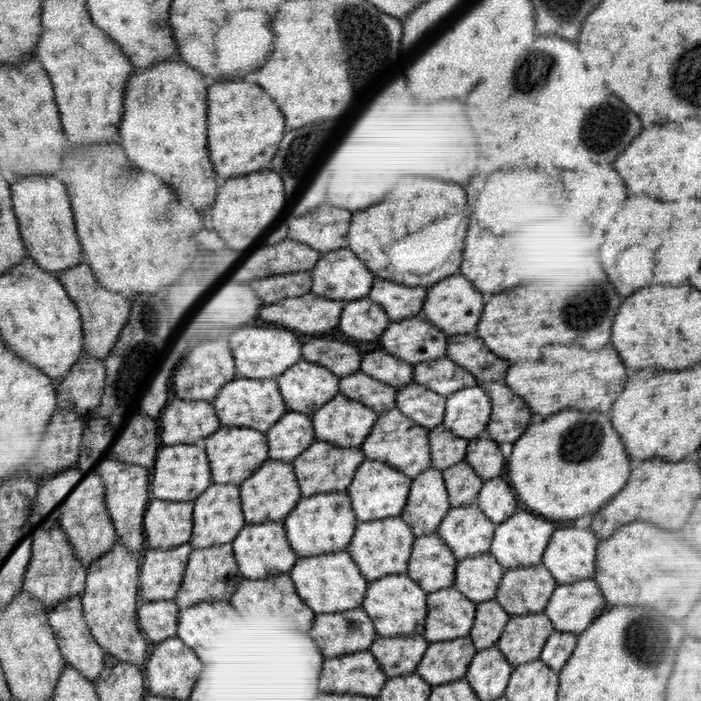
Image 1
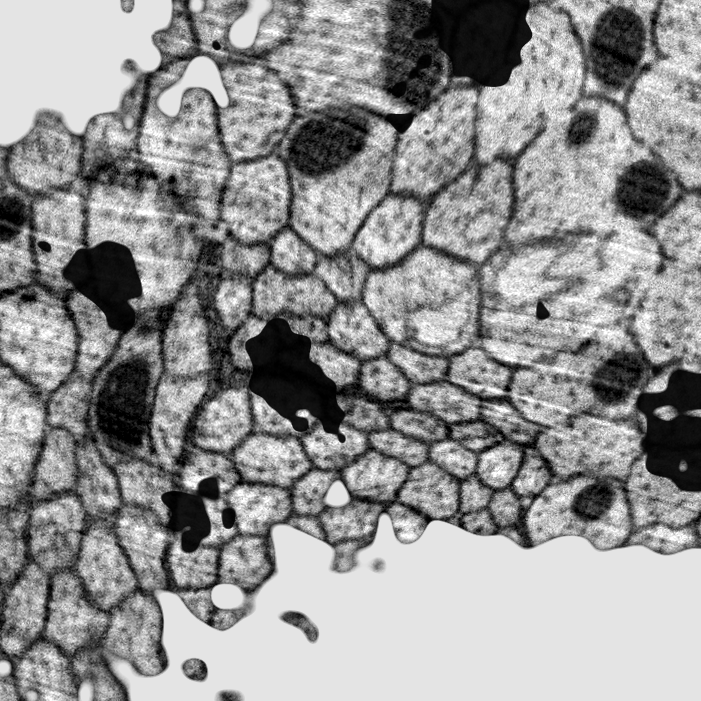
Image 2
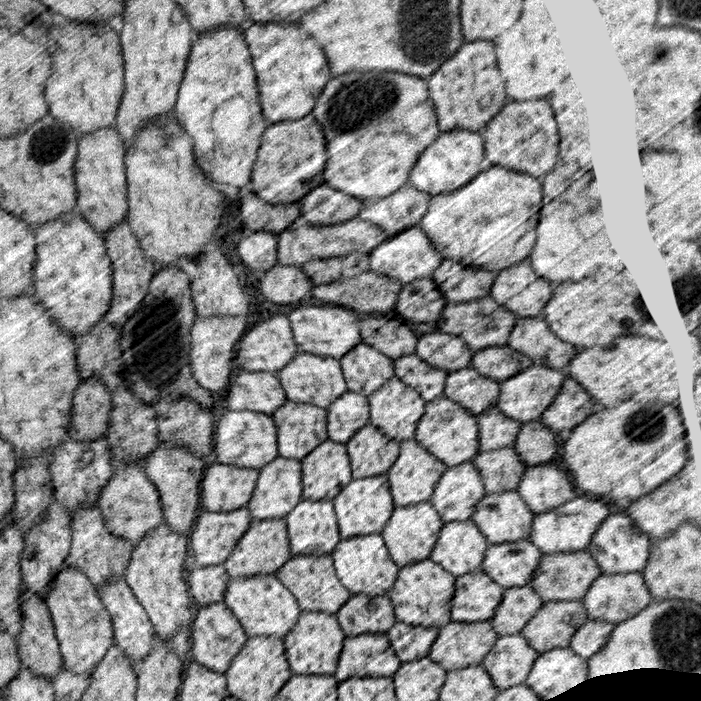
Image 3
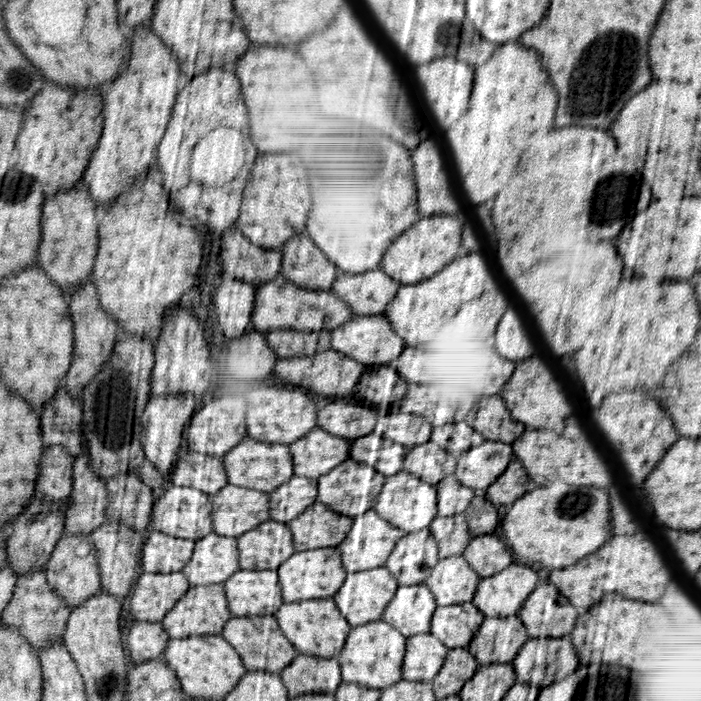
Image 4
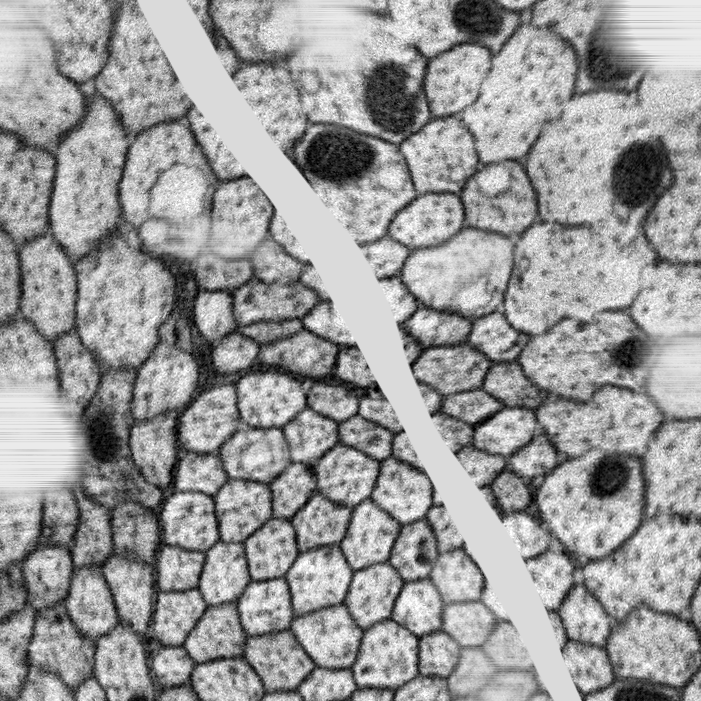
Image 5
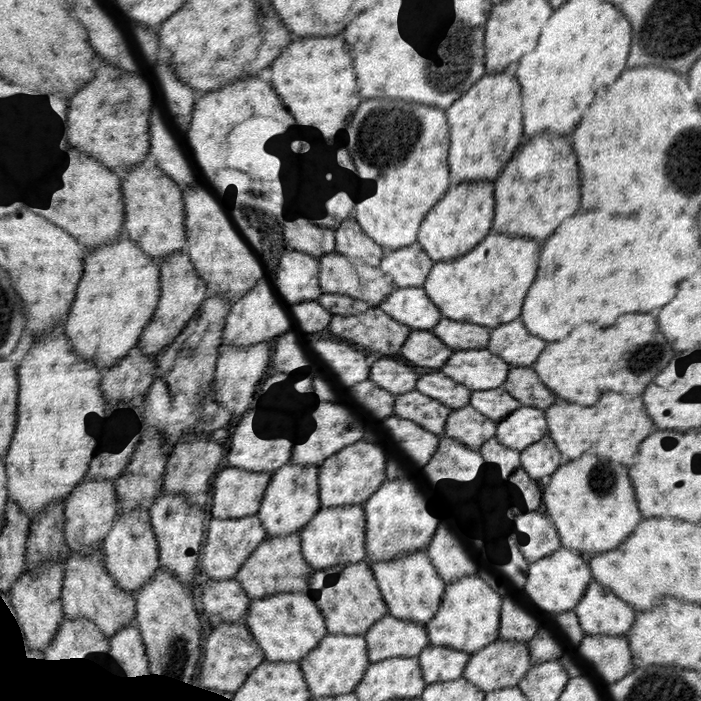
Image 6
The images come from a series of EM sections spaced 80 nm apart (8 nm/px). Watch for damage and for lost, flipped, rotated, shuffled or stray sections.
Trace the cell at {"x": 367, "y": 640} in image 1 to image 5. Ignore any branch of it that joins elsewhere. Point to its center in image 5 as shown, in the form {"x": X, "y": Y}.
{"x": 321, "y": 688}

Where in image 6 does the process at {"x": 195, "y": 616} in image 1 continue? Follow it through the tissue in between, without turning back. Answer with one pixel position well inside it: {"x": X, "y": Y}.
{"x": 289, "y": 626}

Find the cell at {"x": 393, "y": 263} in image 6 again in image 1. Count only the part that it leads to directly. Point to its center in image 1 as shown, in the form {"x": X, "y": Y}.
{"x": 329, "y": 228}

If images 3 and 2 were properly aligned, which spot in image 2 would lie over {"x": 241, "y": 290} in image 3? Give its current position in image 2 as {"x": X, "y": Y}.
{"x": 207, "y": 355}

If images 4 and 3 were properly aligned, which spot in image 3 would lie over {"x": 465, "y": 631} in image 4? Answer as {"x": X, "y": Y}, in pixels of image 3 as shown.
{"x": 524, "y": 572}

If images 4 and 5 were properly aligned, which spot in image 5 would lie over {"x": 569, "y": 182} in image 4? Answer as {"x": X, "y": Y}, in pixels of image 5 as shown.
{"x": 598, "y": 148}

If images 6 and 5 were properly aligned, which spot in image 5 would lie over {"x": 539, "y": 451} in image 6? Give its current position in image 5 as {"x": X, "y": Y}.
{"x": 529, "y": 453}

